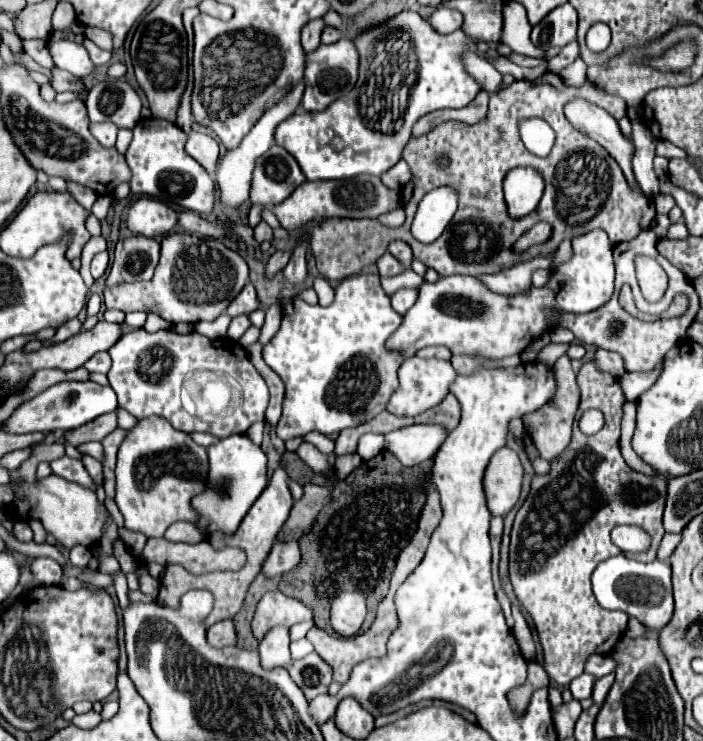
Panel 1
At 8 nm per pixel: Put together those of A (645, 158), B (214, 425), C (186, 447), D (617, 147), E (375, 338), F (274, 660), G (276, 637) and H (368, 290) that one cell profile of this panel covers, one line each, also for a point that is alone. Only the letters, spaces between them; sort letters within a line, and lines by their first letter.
A
B
C
D
E H
F G

